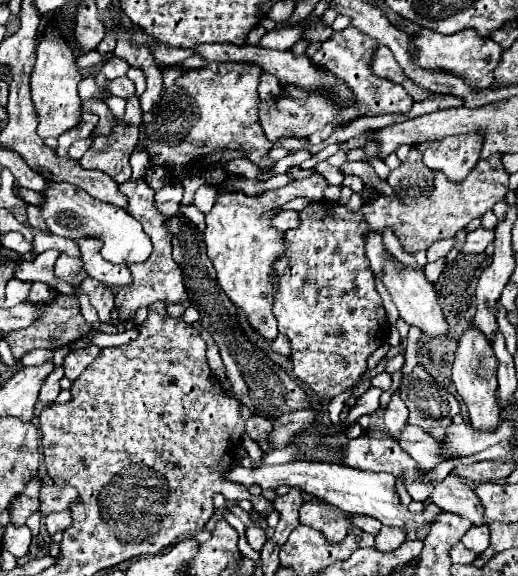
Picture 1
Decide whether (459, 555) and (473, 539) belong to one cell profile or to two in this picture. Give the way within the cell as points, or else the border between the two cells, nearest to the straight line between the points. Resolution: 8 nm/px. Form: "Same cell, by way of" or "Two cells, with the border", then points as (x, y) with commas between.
Two cells, with the border (461, 542), (466, 548), (468, 548), (468, 550), (471, 550), (473, 553), (476, 553), (477, 556)

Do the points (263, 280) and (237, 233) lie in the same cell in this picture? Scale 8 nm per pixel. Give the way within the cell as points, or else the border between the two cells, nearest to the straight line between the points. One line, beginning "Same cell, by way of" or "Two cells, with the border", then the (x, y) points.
Same cell, by way of (247, 255)

